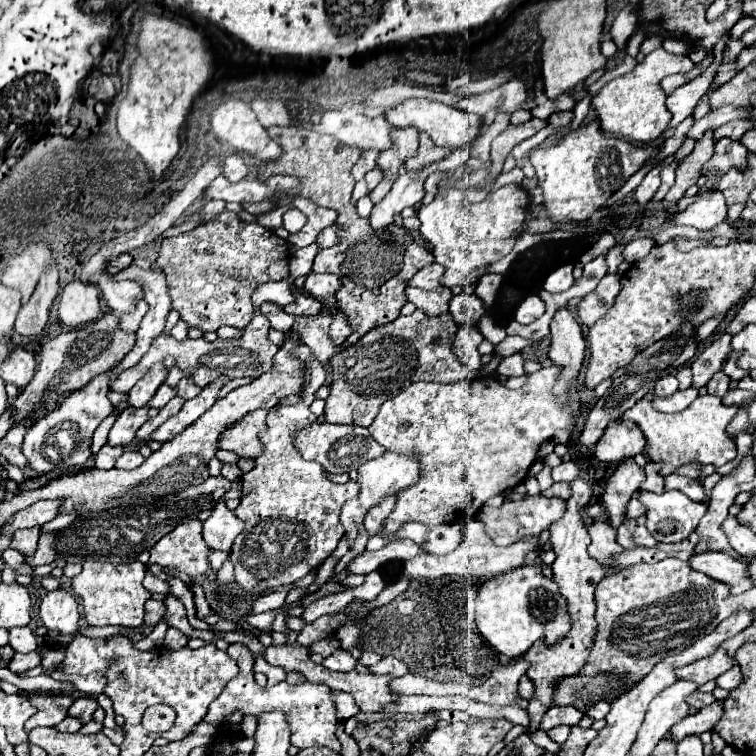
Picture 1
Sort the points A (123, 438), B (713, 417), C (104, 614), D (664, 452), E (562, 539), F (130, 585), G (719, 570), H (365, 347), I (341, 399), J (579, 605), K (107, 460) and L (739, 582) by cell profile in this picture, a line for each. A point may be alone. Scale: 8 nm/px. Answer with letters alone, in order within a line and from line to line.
A
B D
C F
E J
G L
H I
K

